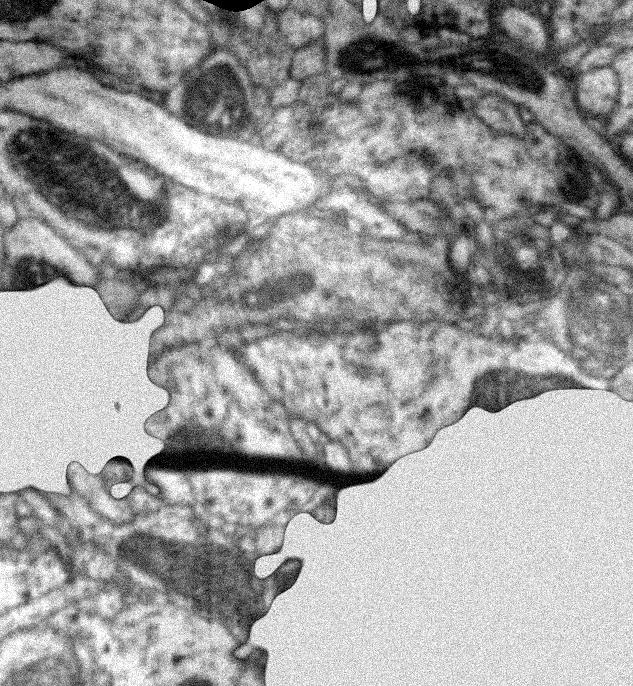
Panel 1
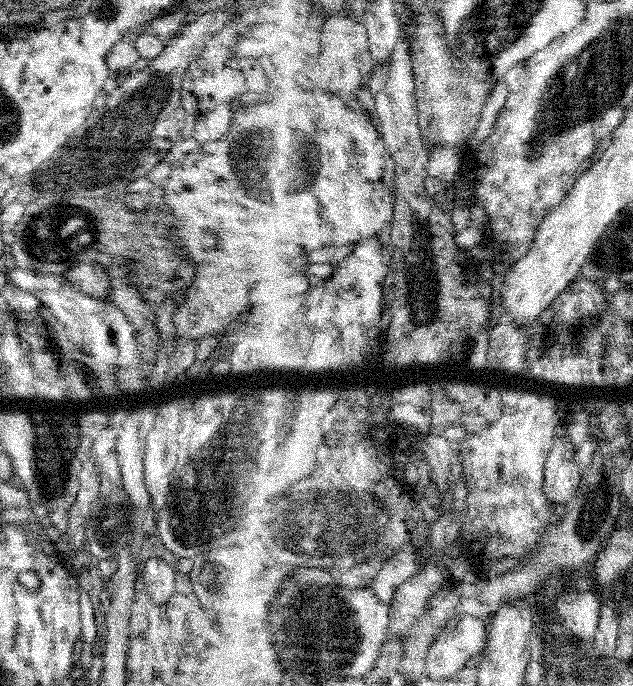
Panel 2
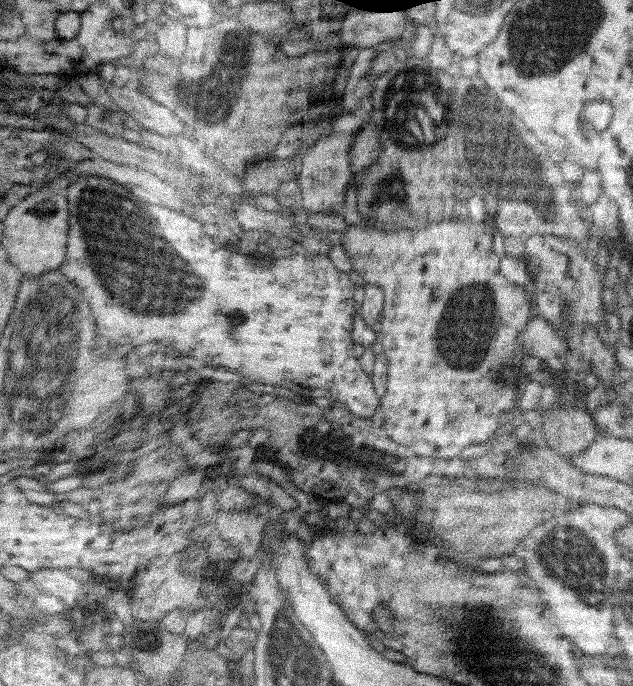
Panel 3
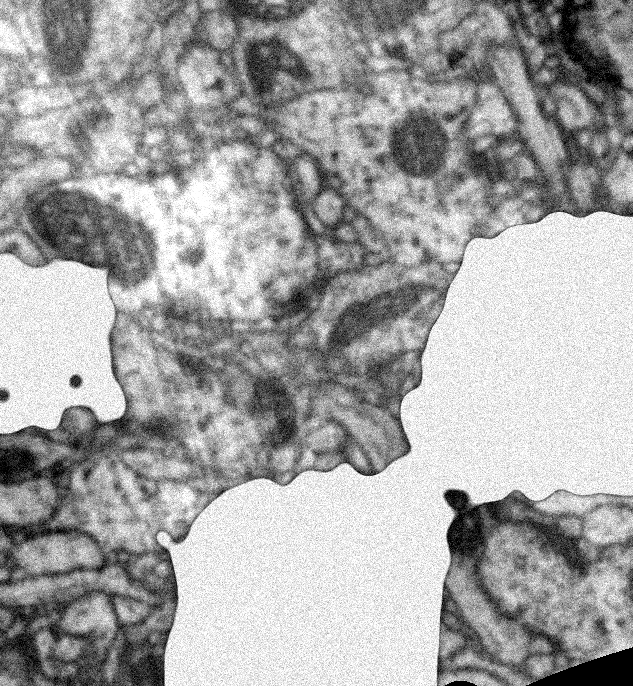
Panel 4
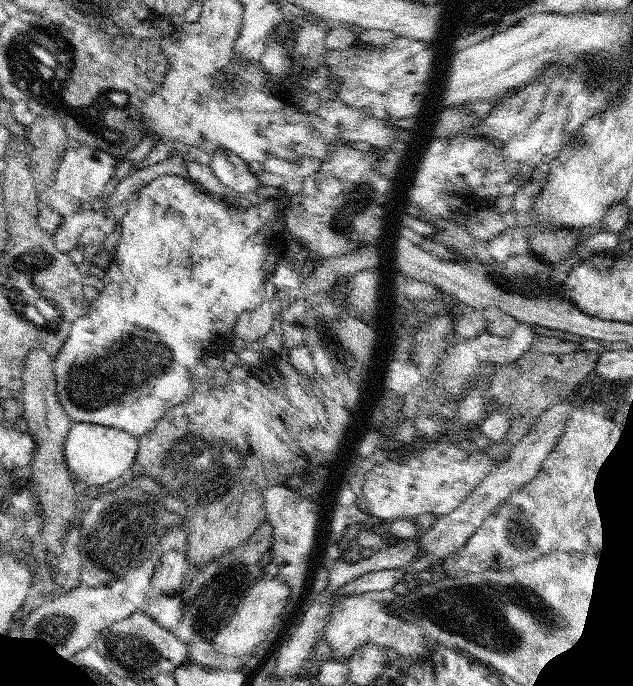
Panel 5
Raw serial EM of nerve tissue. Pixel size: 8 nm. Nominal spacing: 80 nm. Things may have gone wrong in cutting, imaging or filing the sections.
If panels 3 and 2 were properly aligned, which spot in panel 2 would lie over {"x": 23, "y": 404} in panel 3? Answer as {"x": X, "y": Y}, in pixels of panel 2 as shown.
{"x": 367, "y": 531}

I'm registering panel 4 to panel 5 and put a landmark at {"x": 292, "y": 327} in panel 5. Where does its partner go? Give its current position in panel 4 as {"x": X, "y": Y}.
{"x": 247, "y": 359}

